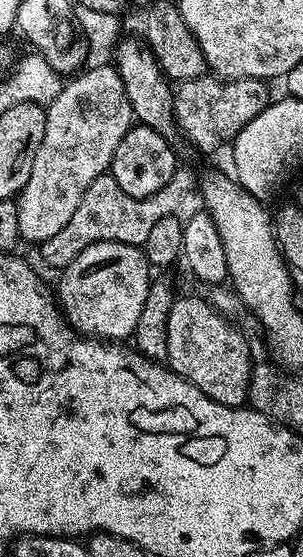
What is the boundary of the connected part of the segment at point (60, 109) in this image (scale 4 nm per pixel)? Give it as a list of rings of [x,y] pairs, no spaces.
[[[111,66],[80,71],[62,85],[60,93],[46,109],[45,138],[41,138],[37,158],[33,158],[29,182],[17,197],[19,235],[32,246],[53,238],[53,234],[73,218],[73,210],[77,210],[85,190],[110,169],[121,138],[133,127],[125,86]]]

